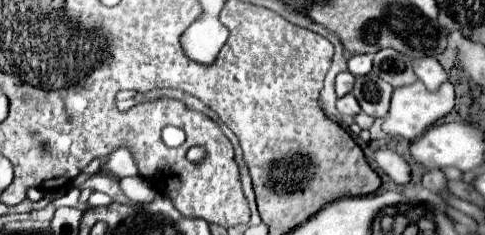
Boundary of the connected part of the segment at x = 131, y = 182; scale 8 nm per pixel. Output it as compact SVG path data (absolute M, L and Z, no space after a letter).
M141 176L125 177L119 181L119 185L133 203L151 203L155 199L156 191Z

